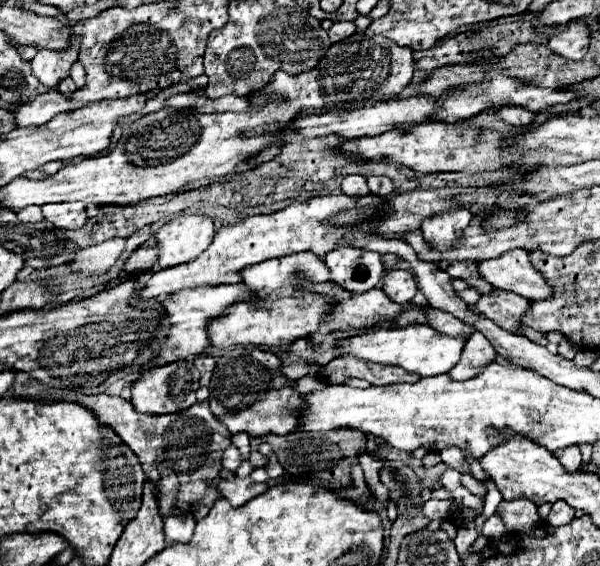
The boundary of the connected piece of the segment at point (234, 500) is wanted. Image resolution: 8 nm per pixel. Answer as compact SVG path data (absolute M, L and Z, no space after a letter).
M227 479L227 481L219 481L217 489L221 497L225 497L233 507L241 507L243 503L261 495L267 489L267 485L255 483L251 479Z

